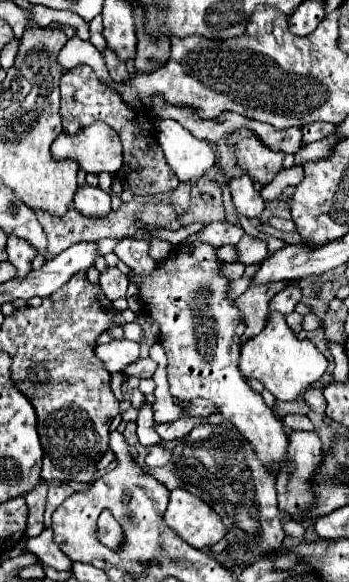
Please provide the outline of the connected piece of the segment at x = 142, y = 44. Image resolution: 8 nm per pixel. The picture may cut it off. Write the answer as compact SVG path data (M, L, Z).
M137 19L137 59L141 59L141 63L137 63L139 73L147 71L147 59L157 59L159 63L165 63L169 59L169 39L149 39L141 31L141 19Z

